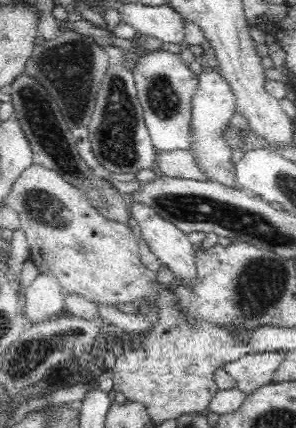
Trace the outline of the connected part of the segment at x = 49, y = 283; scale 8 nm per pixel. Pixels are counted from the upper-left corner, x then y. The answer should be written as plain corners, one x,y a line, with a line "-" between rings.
40,271
26,288
26,304
23,307
26,321
32,323
56,317
63,311
63,299
57,276

